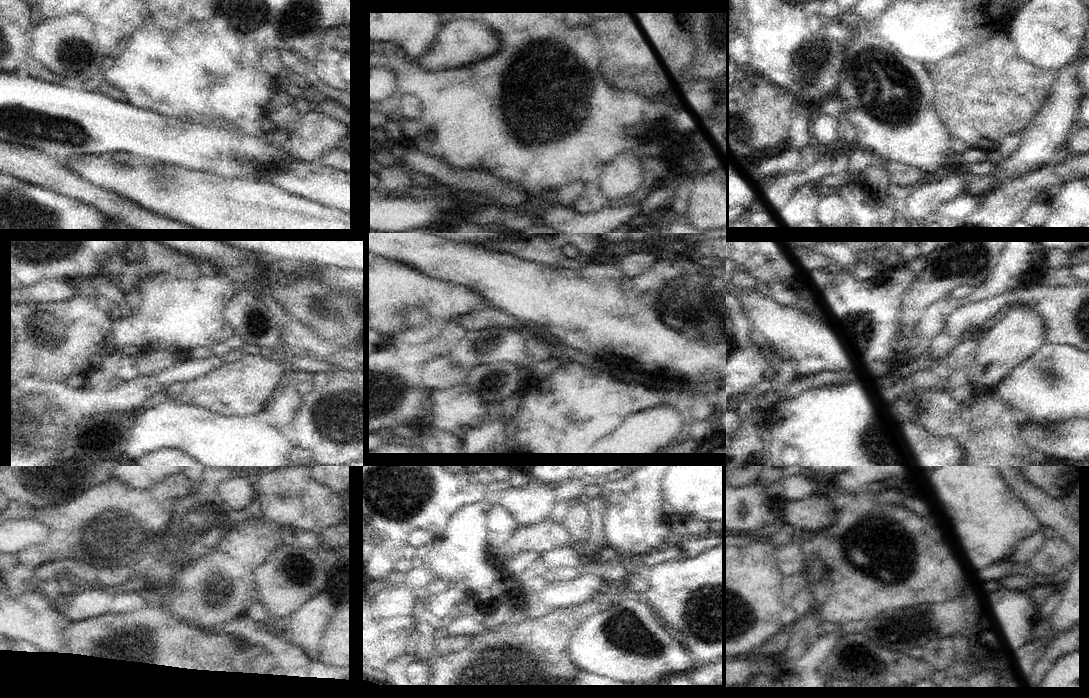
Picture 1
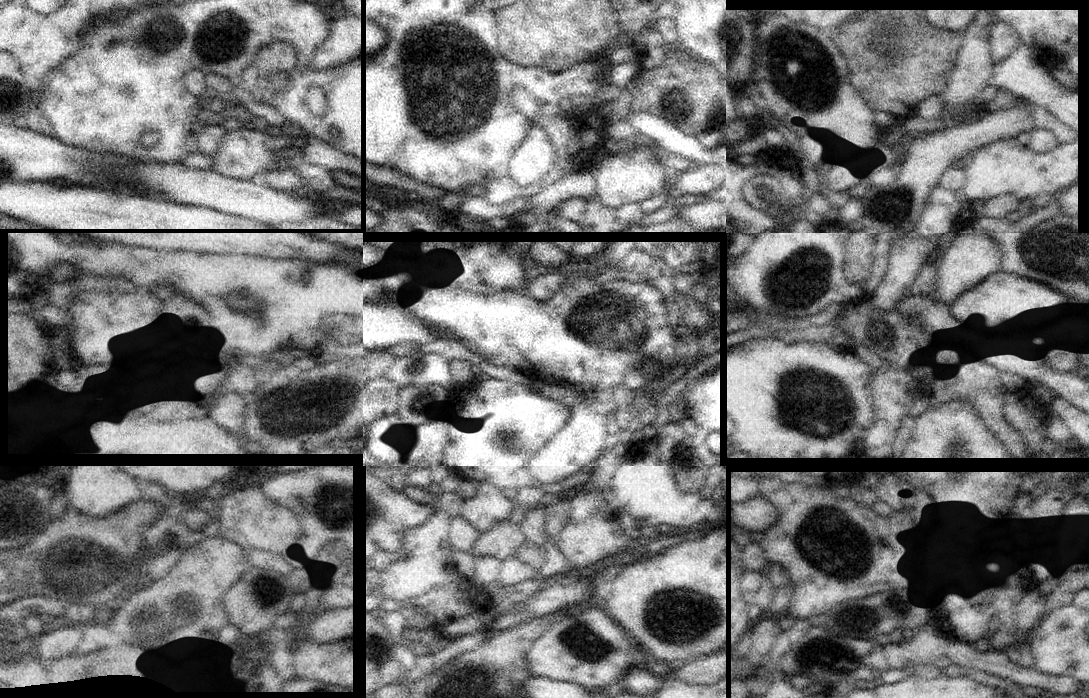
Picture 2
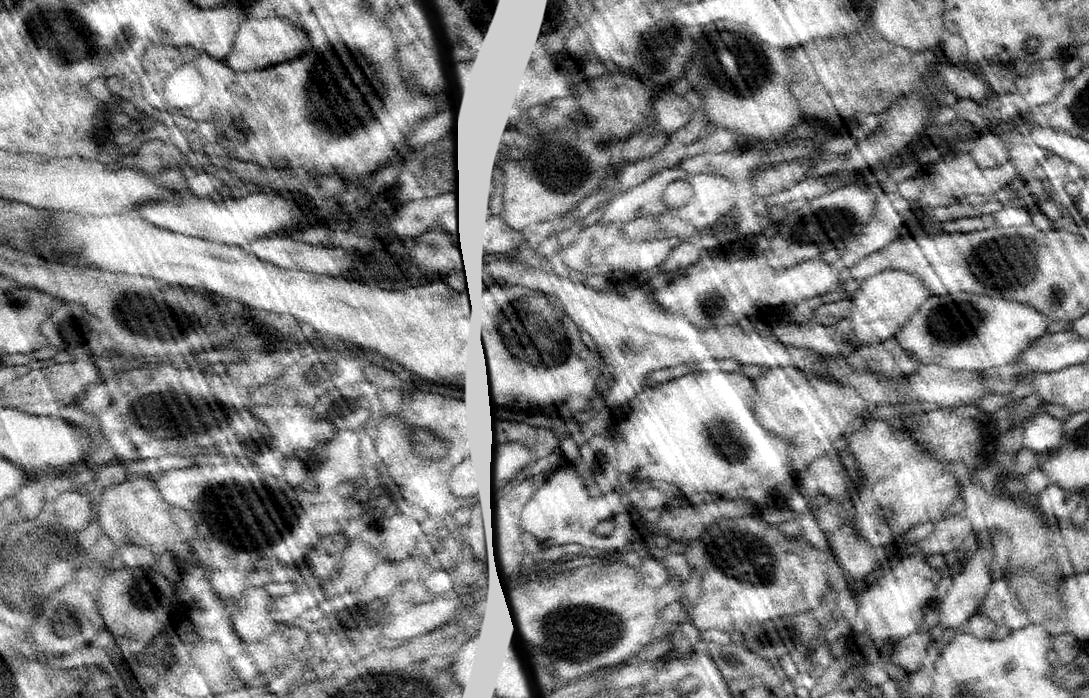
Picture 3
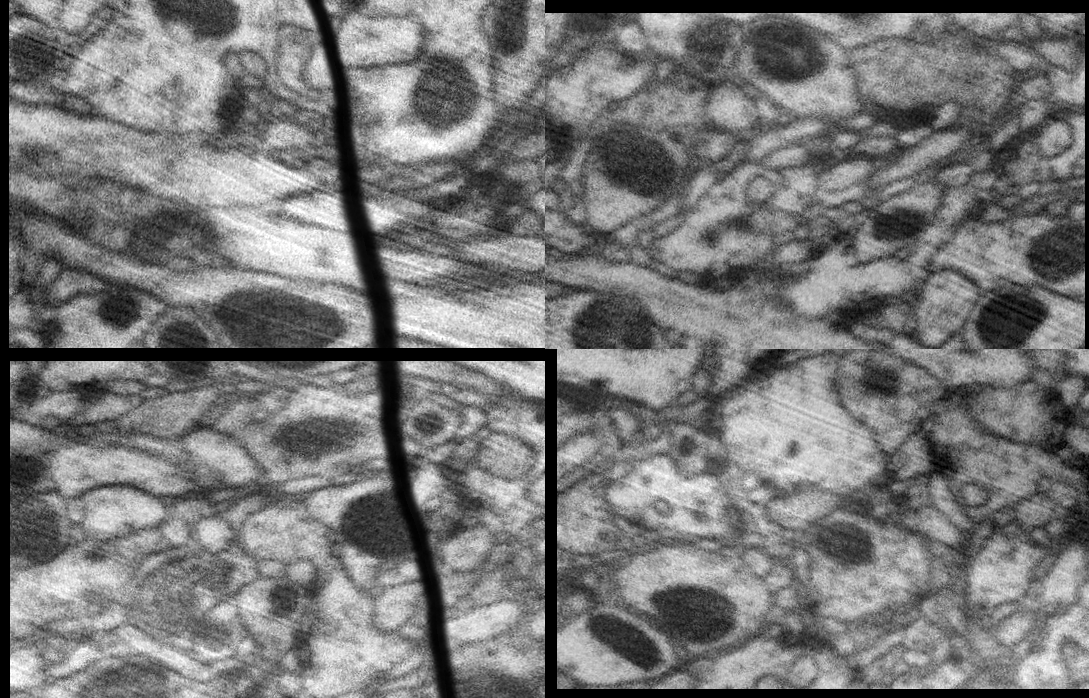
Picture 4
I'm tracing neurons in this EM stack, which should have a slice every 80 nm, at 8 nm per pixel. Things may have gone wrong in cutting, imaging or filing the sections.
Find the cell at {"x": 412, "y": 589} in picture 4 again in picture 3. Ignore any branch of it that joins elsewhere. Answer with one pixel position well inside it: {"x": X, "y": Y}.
{"x": 253, "y": 625}

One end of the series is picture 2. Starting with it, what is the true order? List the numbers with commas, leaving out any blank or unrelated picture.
2, 1, 3, 4

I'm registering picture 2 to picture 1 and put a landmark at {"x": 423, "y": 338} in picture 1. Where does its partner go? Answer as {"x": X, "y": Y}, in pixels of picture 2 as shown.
{"x": 362, "y": 347}

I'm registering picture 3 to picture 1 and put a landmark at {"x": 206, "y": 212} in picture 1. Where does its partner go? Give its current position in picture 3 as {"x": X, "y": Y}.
{"x": 55, "y": 246}

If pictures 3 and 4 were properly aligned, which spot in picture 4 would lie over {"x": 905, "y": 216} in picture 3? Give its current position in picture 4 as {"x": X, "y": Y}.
{"x": 969, "y": 207}

